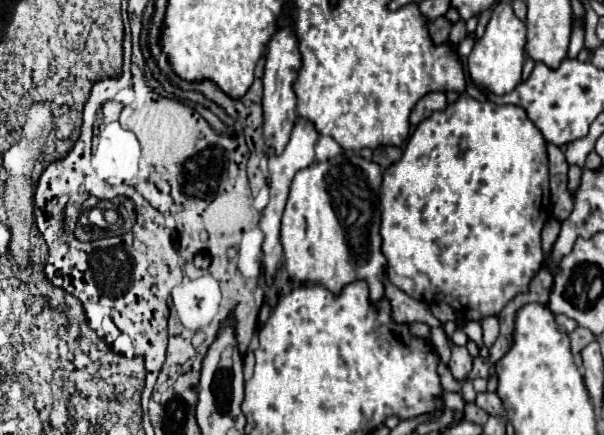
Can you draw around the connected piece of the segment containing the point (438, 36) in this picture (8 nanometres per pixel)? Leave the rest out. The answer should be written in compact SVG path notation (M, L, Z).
M446 16L436 18L436 20L430 24L430 36L432 36L434 44L446 42L446 40L448 40L448 34L450 34L450 28L452 28L452 22L450 22Z

